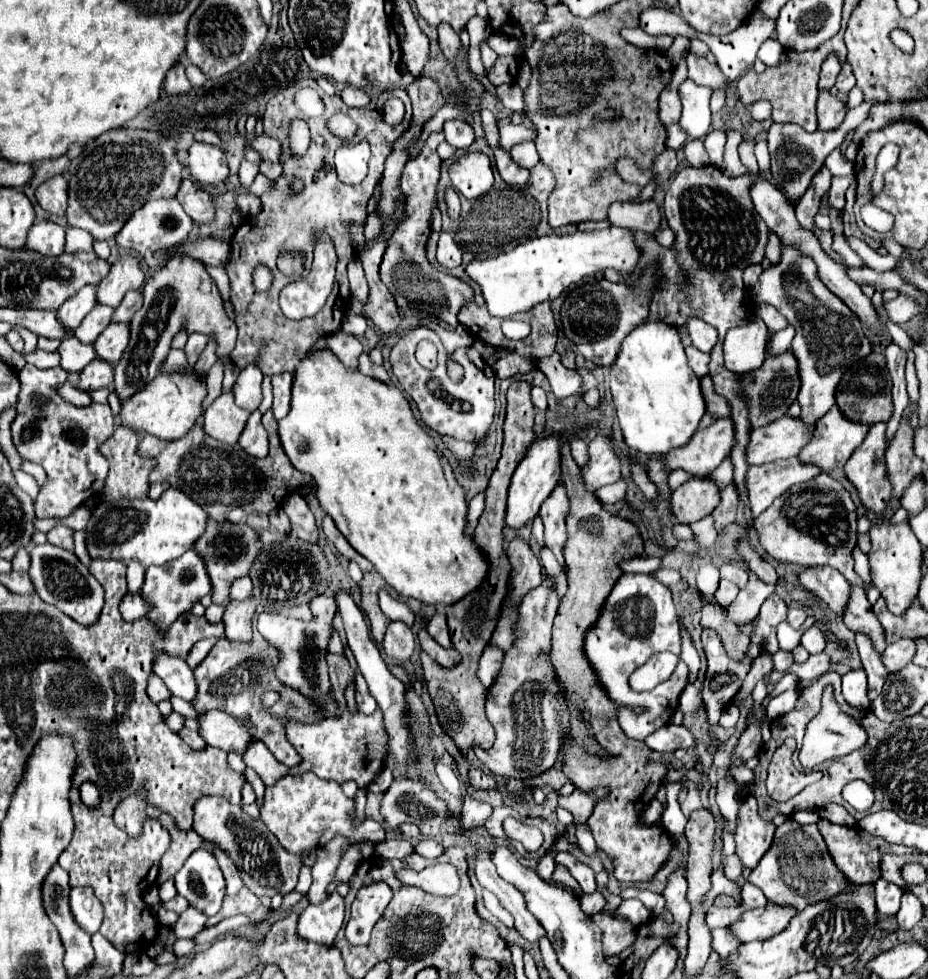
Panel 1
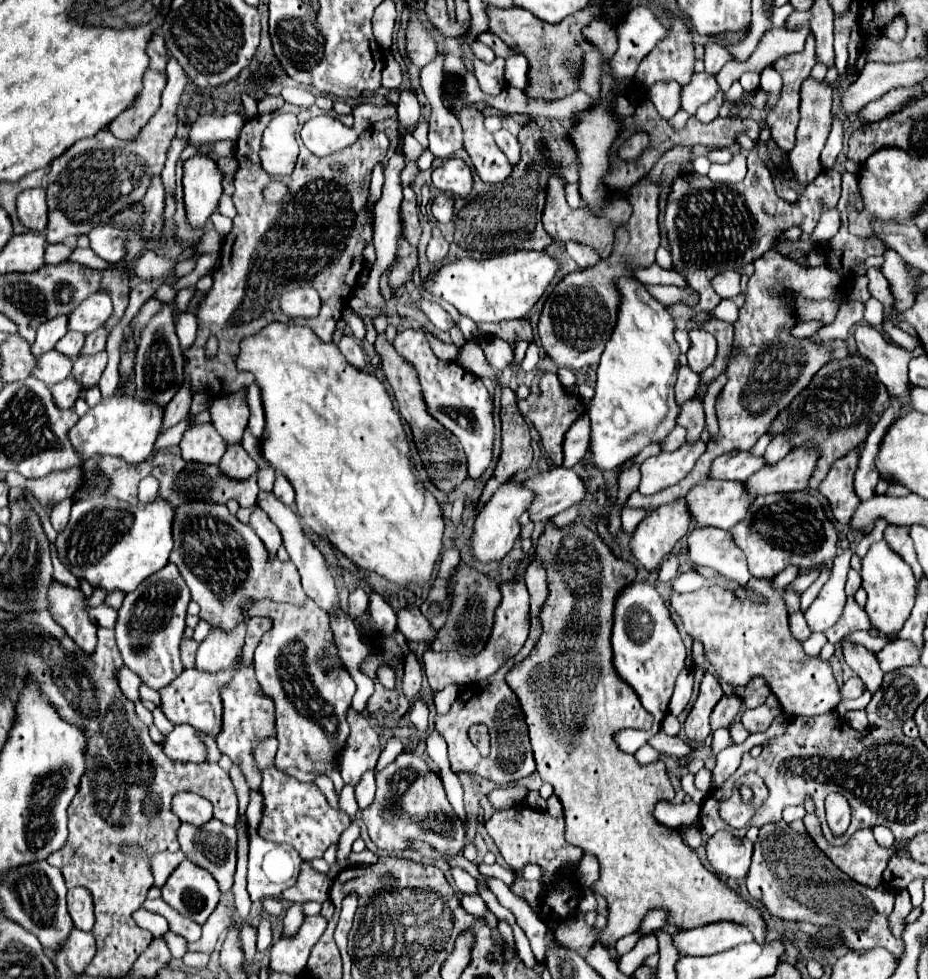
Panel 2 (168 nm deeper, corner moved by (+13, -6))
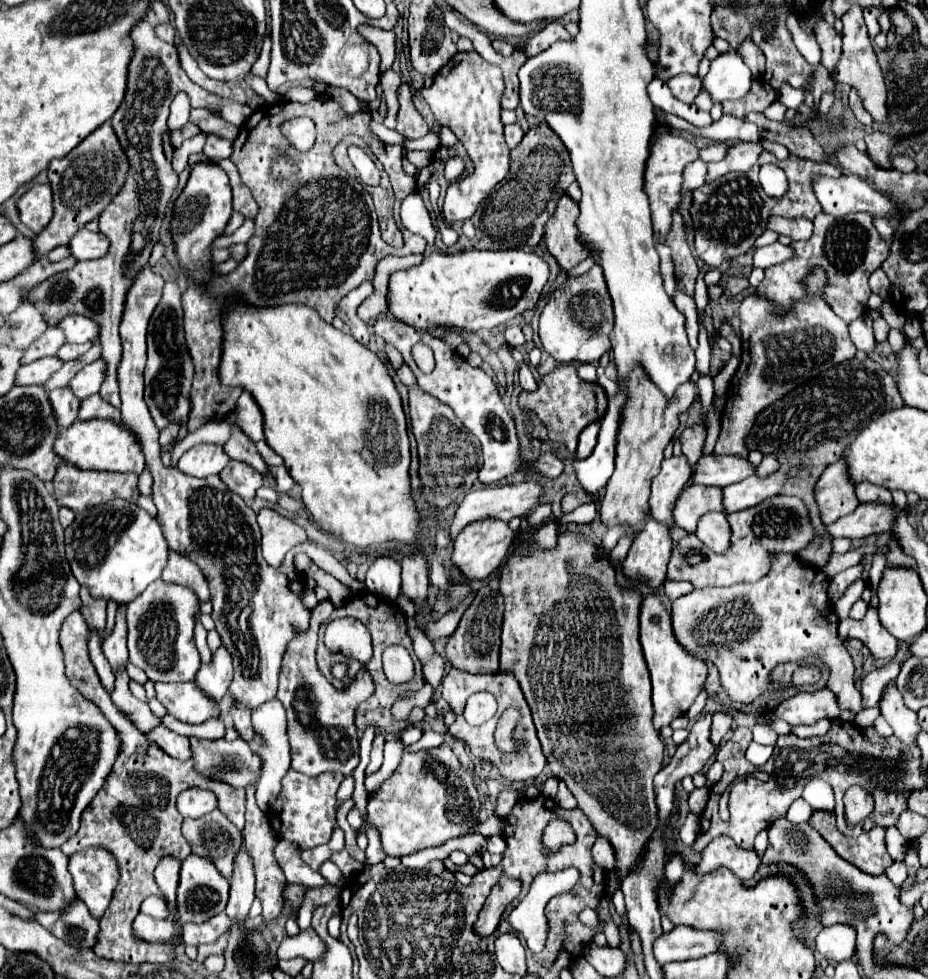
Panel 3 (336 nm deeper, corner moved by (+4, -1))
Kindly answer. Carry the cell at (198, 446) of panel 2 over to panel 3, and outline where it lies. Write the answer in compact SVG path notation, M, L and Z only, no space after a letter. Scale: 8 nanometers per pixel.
M196 444L178 462L178 470L196 478L206 478L210 474L220 474L228 464L228 454L220 444Z

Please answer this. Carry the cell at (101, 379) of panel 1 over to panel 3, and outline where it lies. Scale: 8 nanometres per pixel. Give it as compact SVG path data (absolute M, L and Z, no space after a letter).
M70 386L52 390L48 394L48 398L52 400L52 408L56 408L56 418L58 418L58 422L60 422L62 428L68 428L70 424L76 422L80 400L72 394Z

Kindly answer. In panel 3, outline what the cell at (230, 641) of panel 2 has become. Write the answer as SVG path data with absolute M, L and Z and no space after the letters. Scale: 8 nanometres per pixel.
M220 646L210 664L202 664L198 674L196 674L196 682L200 684L200 688L214 700L222 700L222 696L226 694L230 682L232 682L232 656L228 654L228 650L224 646Z

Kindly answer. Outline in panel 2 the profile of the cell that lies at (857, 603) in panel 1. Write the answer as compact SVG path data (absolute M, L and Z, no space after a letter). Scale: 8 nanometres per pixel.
M843 643L843 655L845 655L845 663L865 681L871 695L875 695L879 691L879 683L883 681L883 671L877 663L875 653L865 649L863 645Z

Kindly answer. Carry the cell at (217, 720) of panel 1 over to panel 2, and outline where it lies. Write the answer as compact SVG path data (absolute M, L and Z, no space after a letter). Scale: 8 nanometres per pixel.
M175 725L161 743L163 751L167 751L169 759L175 761L191 761L203 763L205 761L205 745L197 737L197 731L189 725Z

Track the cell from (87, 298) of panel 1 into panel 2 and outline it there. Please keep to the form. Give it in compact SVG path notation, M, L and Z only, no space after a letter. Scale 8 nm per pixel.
M59 315L53 317L49 321L45 321L39 329L37 329L37 339L31 345L31 351L35 357L43 355L45 351L51 351L55 347L55 343L67 333L67 315Z

